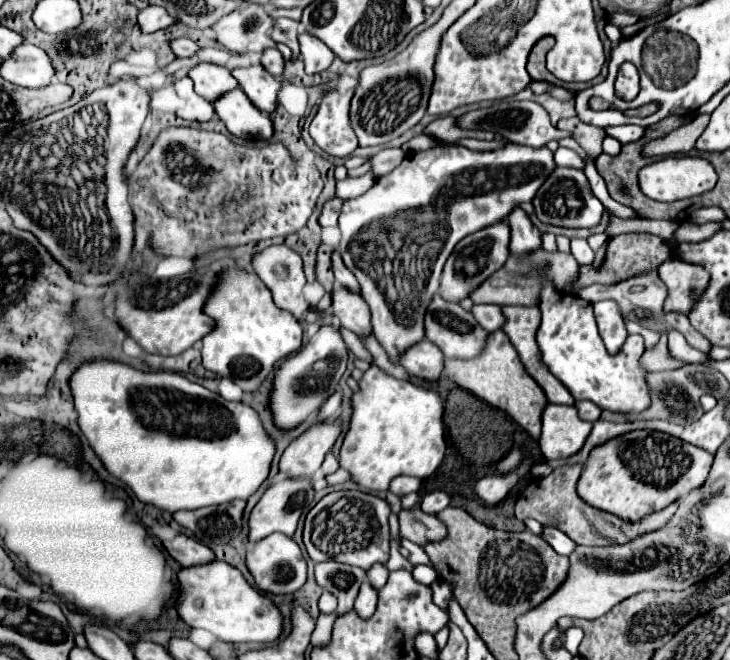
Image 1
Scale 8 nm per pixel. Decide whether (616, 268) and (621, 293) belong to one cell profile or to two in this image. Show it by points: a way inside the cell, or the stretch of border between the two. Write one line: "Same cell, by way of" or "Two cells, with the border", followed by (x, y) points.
Two cells, with the border (577, 295), (583, 288), (593, 284), (618, 284), (637, 274), (649, 271), (651, 268), (658, 267)

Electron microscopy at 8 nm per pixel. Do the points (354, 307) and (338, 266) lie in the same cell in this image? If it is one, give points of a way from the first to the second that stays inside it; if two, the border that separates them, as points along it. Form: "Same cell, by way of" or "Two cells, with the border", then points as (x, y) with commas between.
Two cells, with the border (334, 289), (345, 287), (354, 290), (355, 292), (359, 292)

